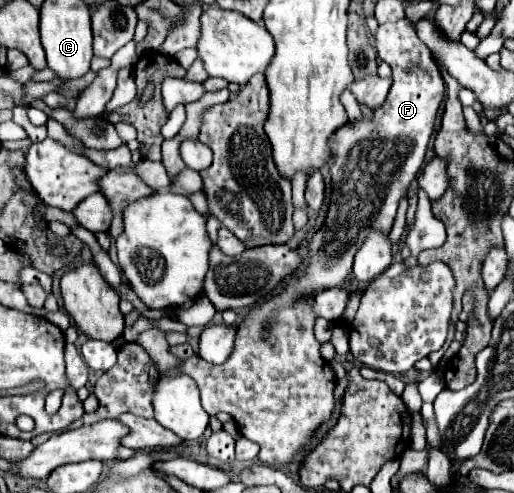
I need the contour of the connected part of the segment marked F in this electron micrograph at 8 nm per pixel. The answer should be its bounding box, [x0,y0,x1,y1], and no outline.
[166,16,444,466]

